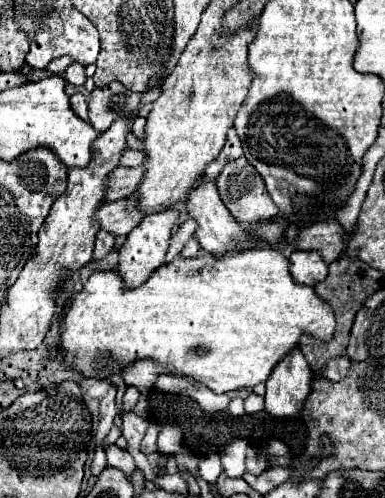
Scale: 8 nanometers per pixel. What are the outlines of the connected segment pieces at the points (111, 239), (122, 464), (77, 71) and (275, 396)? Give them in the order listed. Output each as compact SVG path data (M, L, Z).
M105 230L97 232L95 236L95 246L93 246L93 260L101 260L103 256L107 256L113 250L115 244L115 236L107 234Z
M111 444L111 446L105 448L105 454L107 454L107 464L109 466L123 470L131 478L133 470L135 470L135 462L133 462L133 458L131 458L131 454L127 450Z
M73 62L67 66L67 70L63 72L63 78L67 82L71 82L73 86L81 86L85 82L85 68L79 66L79 62Z
M293 348L281 358L273 368L271 378L267 378L265 410L275 418L293 418L307 394L311 392L313 372L307 366L299 348Z

